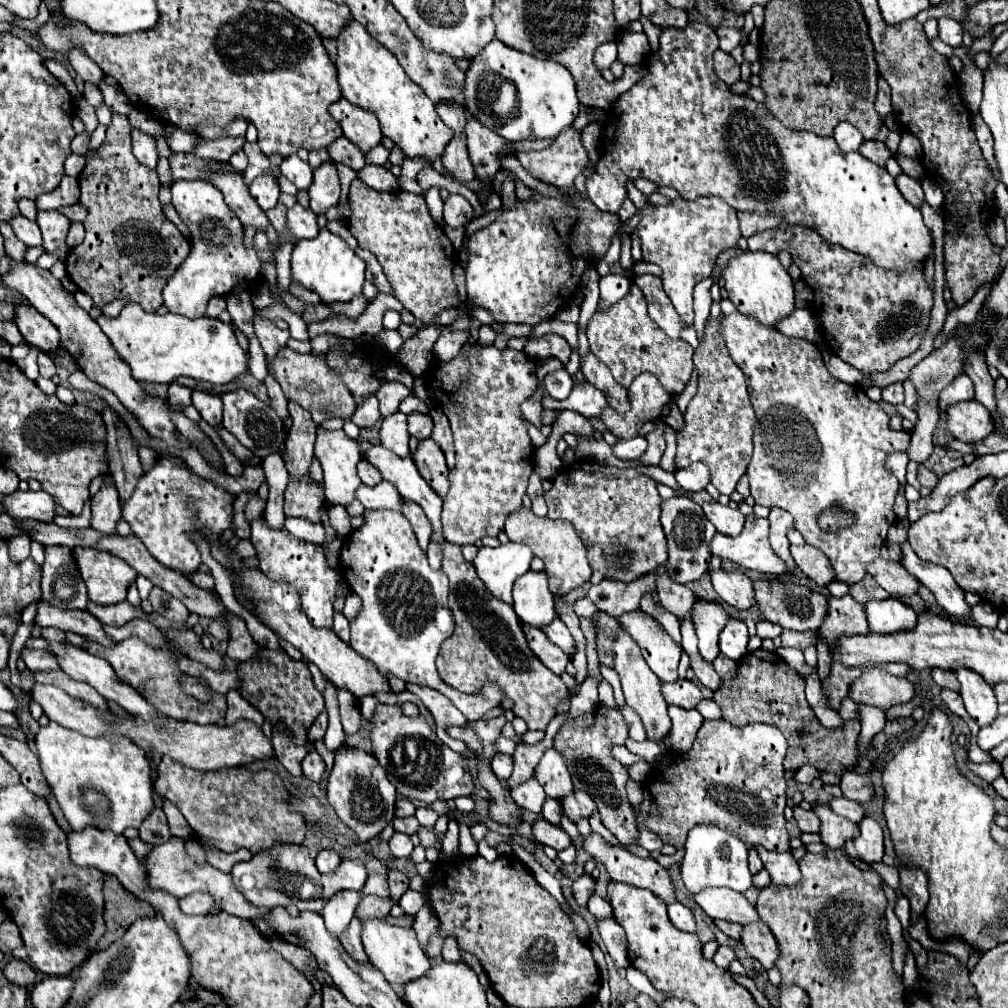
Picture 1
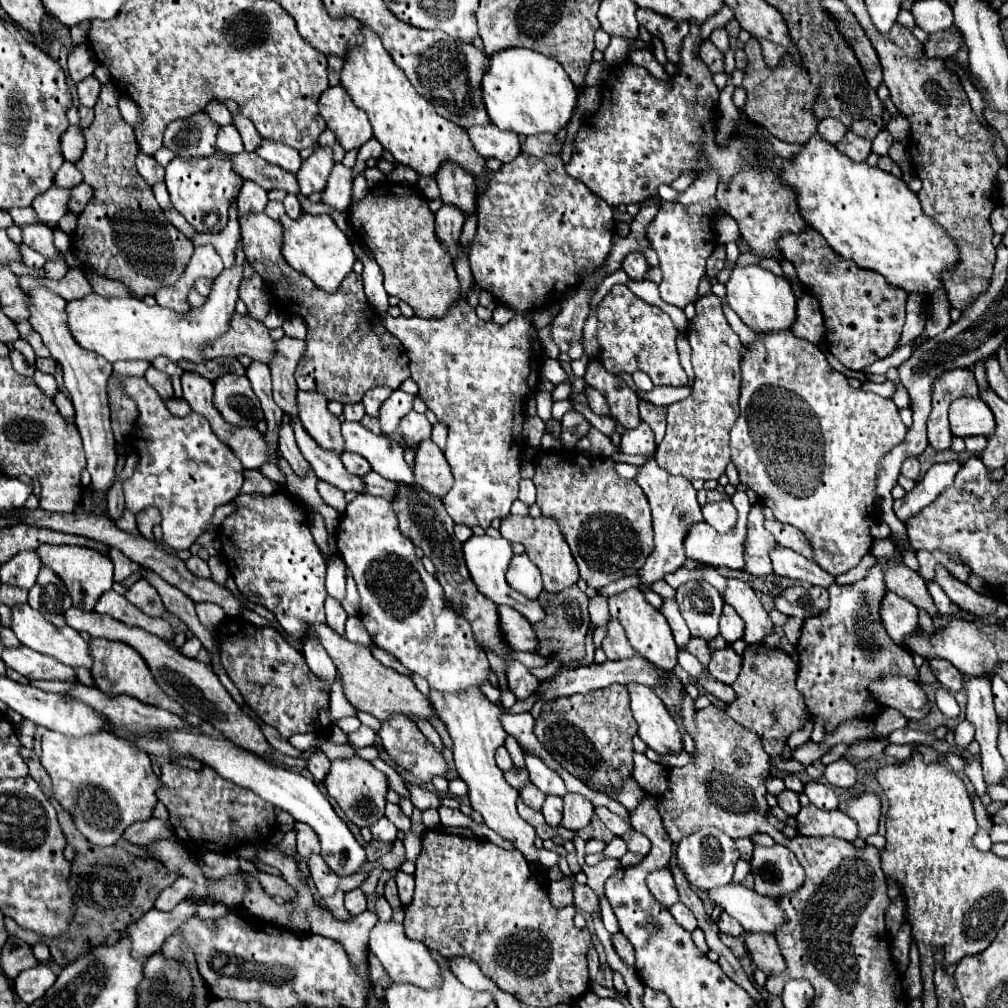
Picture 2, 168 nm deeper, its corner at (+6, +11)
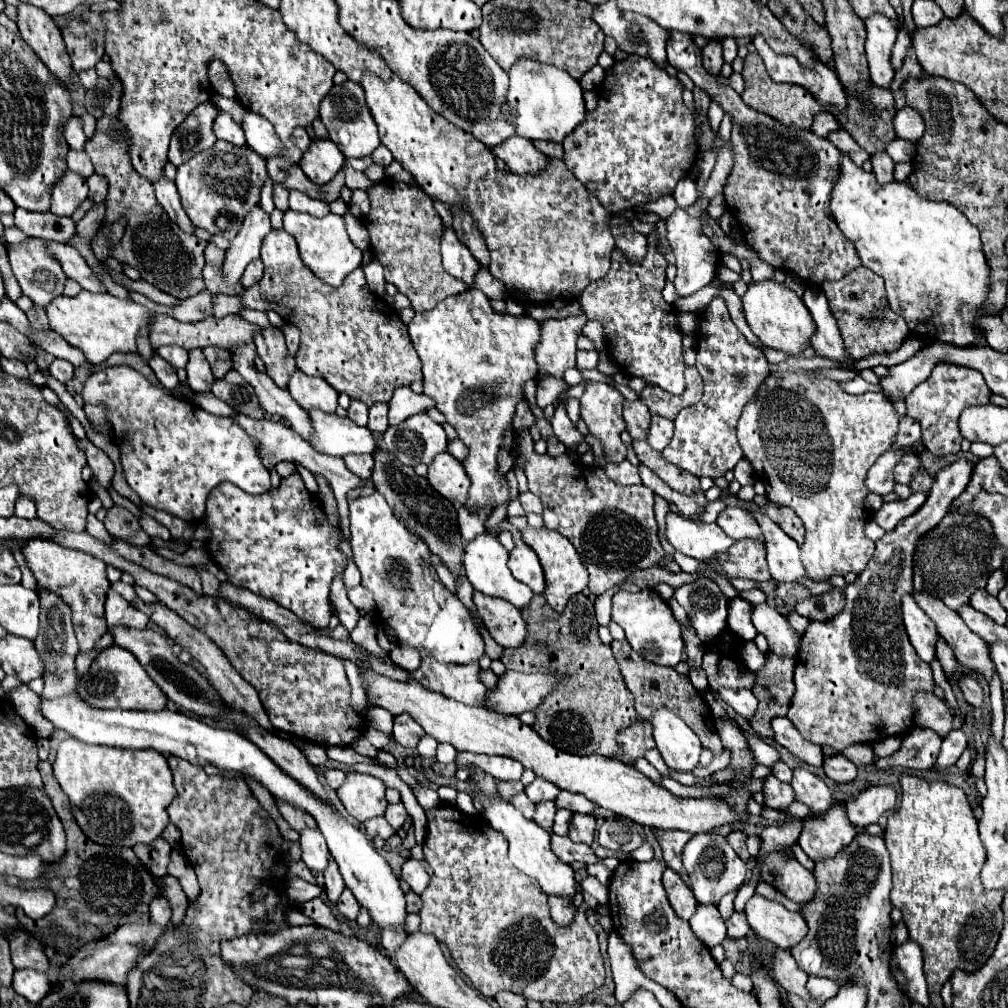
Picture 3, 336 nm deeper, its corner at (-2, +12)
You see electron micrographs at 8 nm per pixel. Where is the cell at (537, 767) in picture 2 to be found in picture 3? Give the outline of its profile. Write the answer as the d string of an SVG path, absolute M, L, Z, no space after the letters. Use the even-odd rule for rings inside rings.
M538 776L530 786L526 786L526 794L534 804L538 804L544 800L556 800L556 796L560 794L560 788L556 788L556 784L552 784L550 780L544 780Z

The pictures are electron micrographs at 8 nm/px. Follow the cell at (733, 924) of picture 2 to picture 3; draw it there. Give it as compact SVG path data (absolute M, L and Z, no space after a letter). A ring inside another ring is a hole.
M734 912L726 920L726 928L728 928L730 938L744 938L750 932L750 926L746 922L746 914L744 912Z

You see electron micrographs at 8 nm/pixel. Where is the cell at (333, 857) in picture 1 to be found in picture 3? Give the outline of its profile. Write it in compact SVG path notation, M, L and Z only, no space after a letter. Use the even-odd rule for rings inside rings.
M276 800L276 804L278 804L280 814L284 816L284 820L286 820L296 832L302 832L304 828L314 828L314 826L316 826L316 822L314 822L304 810L300 810L300 808L292 806L292 804L286 804L286 802L282 802L282 800Z

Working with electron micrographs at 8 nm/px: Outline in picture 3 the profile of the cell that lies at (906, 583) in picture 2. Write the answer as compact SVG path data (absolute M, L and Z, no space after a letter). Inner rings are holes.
M926 590L914 592L912 596L916 604L934 620L938 634L950 644L956 658L966 668L976 670L986 680L990 680L990 676L994 674L994 664L990 660L986 642L980 636L972 634L968 626L962 622L962 618L954 610L950 610L938 596L928 594Z

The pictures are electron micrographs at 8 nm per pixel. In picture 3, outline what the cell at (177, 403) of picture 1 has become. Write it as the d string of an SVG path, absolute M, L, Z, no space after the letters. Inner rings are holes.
M162 346L156 352L174 368L184 368L188 362L188 352L184 348L178 348L178 346Z

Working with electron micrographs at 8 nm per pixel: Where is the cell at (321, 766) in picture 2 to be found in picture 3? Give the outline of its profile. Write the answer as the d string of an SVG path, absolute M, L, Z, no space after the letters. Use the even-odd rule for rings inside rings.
M328 768L328 770L324 772L324 776L326 776L328 786L330 786L330 788L334 788L334 790L338 790L338 788L342 786L344 778L346 778L346 774L344 774L342 770L338 770L338 768Z

